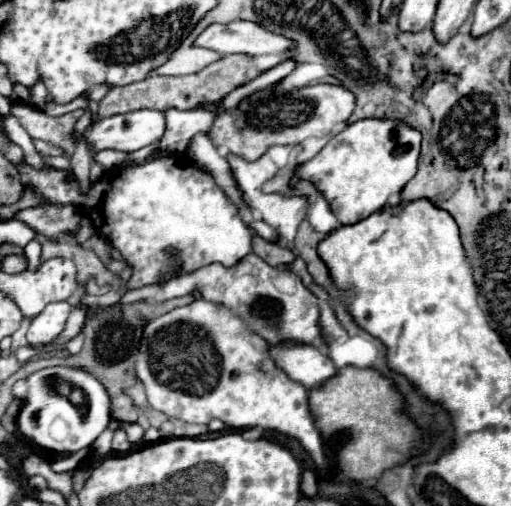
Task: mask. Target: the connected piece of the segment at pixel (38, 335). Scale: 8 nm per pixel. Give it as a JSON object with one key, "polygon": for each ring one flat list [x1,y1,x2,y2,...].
{"polygon":[[57,301,57,303,49,303,41,315,37,315,27,331,27,341,29,345,37,347,37,345,49,345,53,343,61,331,65,329,67,317,73,311,71,303,65,301]]}

